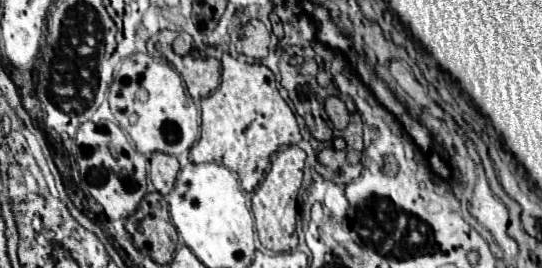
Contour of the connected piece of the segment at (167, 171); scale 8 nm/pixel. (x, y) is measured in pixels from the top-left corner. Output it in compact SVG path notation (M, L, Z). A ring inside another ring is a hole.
M161 152L151 156L151 180L157 192L161 192L163 196L167 196L173 190L177 172L179 172L179 162L175 156Z

